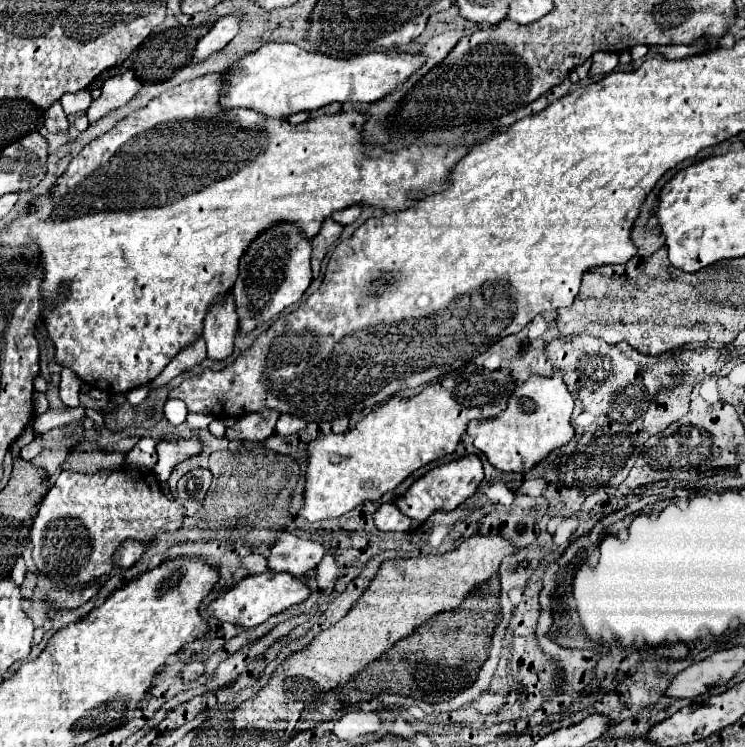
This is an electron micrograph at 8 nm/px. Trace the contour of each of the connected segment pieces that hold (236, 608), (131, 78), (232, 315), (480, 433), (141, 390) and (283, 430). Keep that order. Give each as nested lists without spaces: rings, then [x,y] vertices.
[[[265,571],[261,575],[249,575],[243,581],[239,581],[231,591],[223,593],[217,601],[213,601],[207,609],[207,613],[219,621],[227,621],[233,625],[239,625],[243,629],[257,627],[265,623],[271,615],[287,611],[291,605],[303,603],[311,595],[311,589],[305,585],[305,581],[289,575],[289,573],[277,573],[277,571]]]
[[[125,71],[121,75],[109,77],[103,87],[101,87],[101,97],[95,99],[87,111],[87,117],[91,123],[99,121],[103,115],[109,111],[115,111],[123,105],[127,105],[139,91],[141,91],[141,81],[133,75],[133,71]]]
[[[227,295],[221,303],[215,303],[207,317],[203,339],[207,343],[207,357],[211,361],[225,361],[233,353],[233,341],[237,333],[237,313],[233,297]]]
[[[533,375],[527,383],[521,383],[515,389],[509,399],[509,407],[501,417],[471,421],[467,435],[495,469],[525,473],[539,465],[551,451],[565,447],[575,437],[575,429],[571,427],[573,401],[575,399],[561,377]]]
[[[143,385],[143,387],[137,387],[137,389],[129,391],[129,393],[125,395],[125,399],[127,399],[127,403],[129,403],[129,405],[137,407],[139,403],[143,403],[143,401],[145,401],[145,397],[147,397],[151,391],[153,391],[153,387],[149,387],[149,385]]]
[[[281,415],[279,417],[279,421],[277,421],[277,427],[275,427],[275,433],[277,435],[293,435],[293,433],[297,433],[299,429],[303,429],[305,427],[305,421],[301,421],[299,417],[293,417],[293,415]]]

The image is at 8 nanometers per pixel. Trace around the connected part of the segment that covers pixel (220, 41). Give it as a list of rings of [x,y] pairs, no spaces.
[[[231,15],[231,17],[219,19],[219,21],[211,27],[211,31],[199,39],[191,63],[203,63],[209,55],[221,51],[221,49],[237,35],[237,31],[239,31],[239,21],[241,21],[239,15]]]

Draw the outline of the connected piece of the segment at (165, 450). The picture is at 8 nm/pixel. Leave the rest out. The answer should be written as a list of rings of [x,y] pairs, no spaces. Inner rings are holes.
[[[191,437],[191,439],[181,439],[179,443],[161,441],[156,449],[158,461],[153,471],[159,477],[159,481],[167,481],[177,463],[189,457],[197,457],[203,451],[203,443],[197,437]]]

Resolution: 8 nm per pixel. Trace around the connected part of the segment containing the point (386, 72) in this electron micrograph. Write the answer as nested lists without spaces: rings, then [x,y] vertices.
[[[267,43],[227,71],[221,107],[247,107],[269,117],[289,117],[299,111],[319,109],[333,101],[375,103],[399,89],[425,63],[427,57],[417,53],[377,51],[361,57],[339,59],[325,53],[305,51],[293,43]]]

